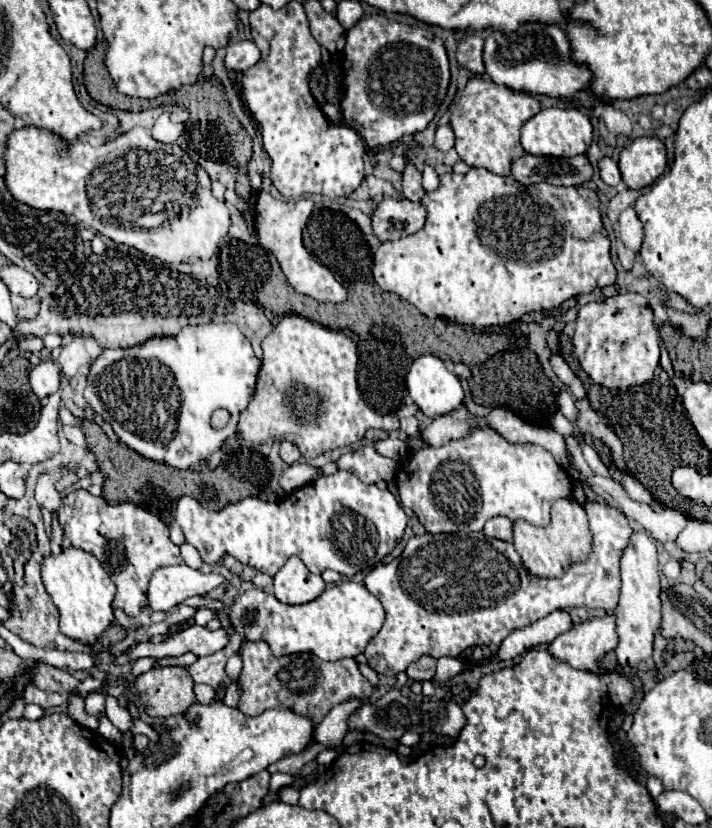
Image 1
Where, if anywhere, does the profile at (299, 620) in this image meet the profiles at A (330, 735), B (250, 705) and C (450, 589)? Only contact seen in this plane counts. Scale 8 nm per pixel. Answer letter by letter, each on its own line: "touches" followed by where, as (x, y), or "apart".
A: apart
B: touches (296, 653)
C: touches (384, 613)

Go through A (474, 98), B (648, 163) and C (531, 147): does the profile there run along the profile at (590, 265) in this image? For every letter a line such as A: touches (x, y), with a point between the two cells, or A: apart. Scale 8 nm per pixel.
A: touches (491, 171)
B: apart
C: apart

